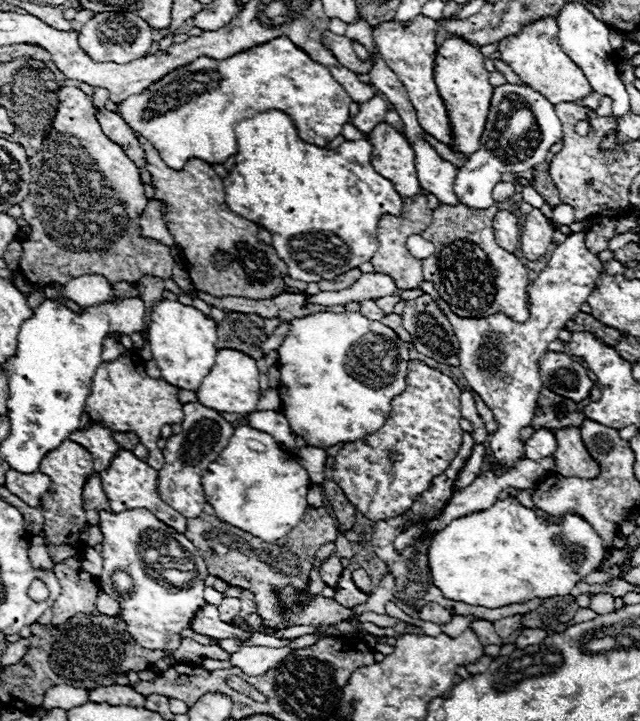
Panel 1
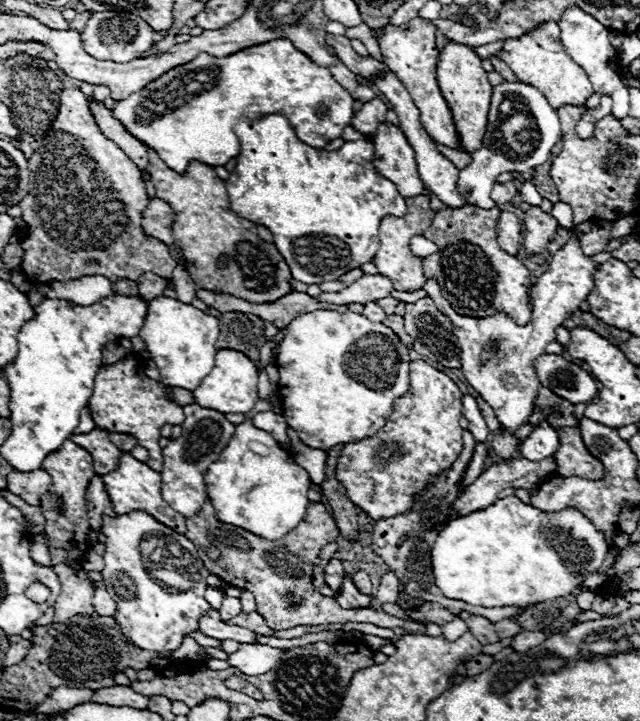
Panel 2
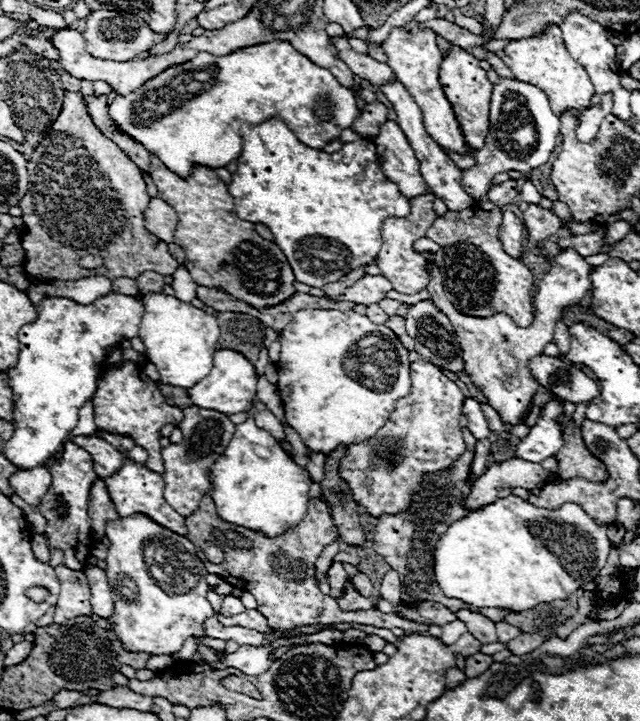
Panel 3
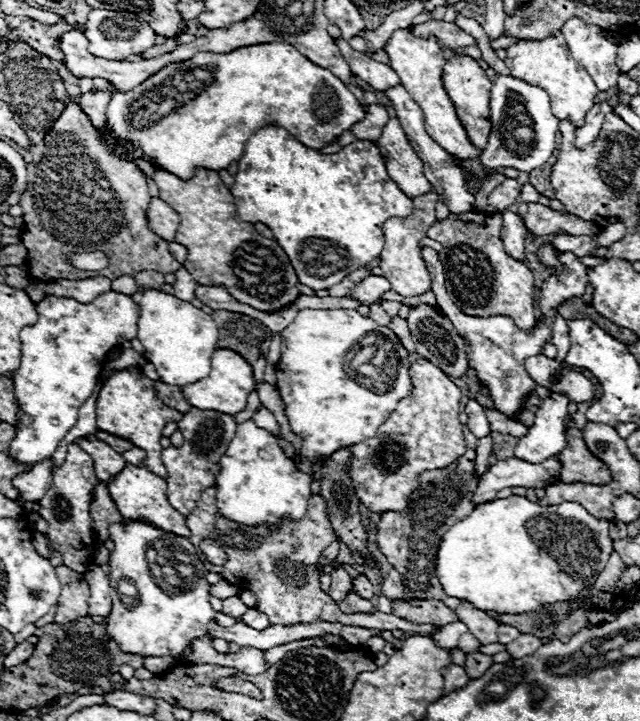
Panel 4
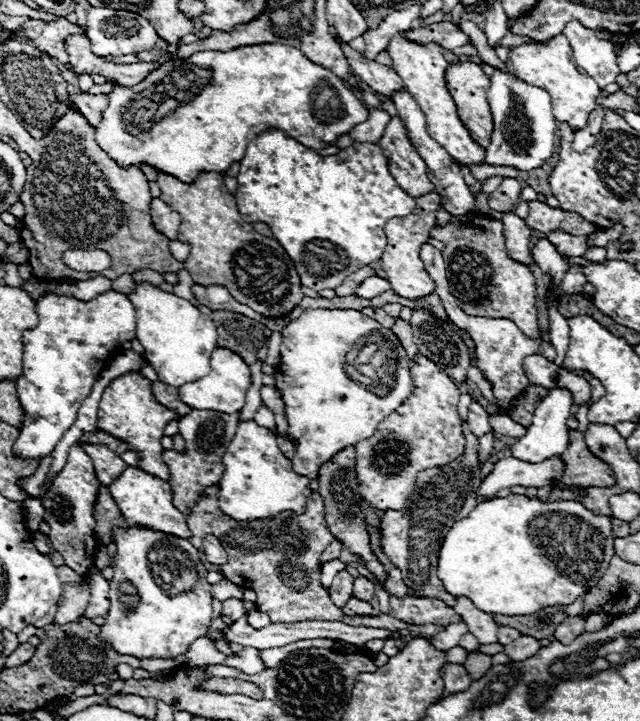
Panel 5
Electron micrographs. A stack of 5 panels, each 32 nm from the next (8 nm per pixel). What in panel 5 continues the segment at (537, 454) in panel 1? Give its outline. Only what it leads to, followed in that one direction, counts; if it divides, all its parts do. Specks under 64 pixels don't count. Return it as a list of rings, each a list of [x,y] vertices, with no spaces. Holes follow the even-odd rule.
[[[548,390],[548,396],[536,406],[536,412],[534,412],[532,424],[528,426],[526,436],[522,436],[512,446],[512,456],[522,460],[522,462],[530,462],[530,464],[538,464],[538,462],[544,462],[544,460],[548,460],[552,456],[560,456],[568,448],[566,420],[572,416],[570,414],[572,404],[574,404],[574,400],[568,394],[568,390]]]

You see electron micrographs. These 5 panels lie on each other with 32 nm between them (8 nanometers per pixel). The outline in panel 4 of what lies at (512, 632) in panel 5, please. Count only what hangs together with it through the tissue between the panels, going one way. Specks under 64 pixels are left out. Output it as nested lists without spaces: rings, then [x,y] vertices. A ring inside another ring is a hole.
[[[498,624],[498,642],[500,644],[508,644],[512,642],[514,638],[518,638],[520,632],[514,628],[514,626],[508,626],[508,624]]]

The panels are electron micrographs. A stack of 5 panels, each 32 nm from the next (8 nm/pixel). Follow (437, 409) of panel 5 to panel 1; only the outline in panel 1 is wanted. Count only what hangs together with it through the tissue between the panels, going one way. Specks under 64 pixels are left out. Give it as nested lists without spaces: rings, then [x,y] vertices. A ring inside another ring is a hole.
[[[420,360],[408,362],[406,390],[392,398],[390,414],[376,434],[348,442],[336,454],[334,482],[366,518],[378,522],[404,514],[432,478],[442,474],[462,444],[460,388],[442,372]]]

